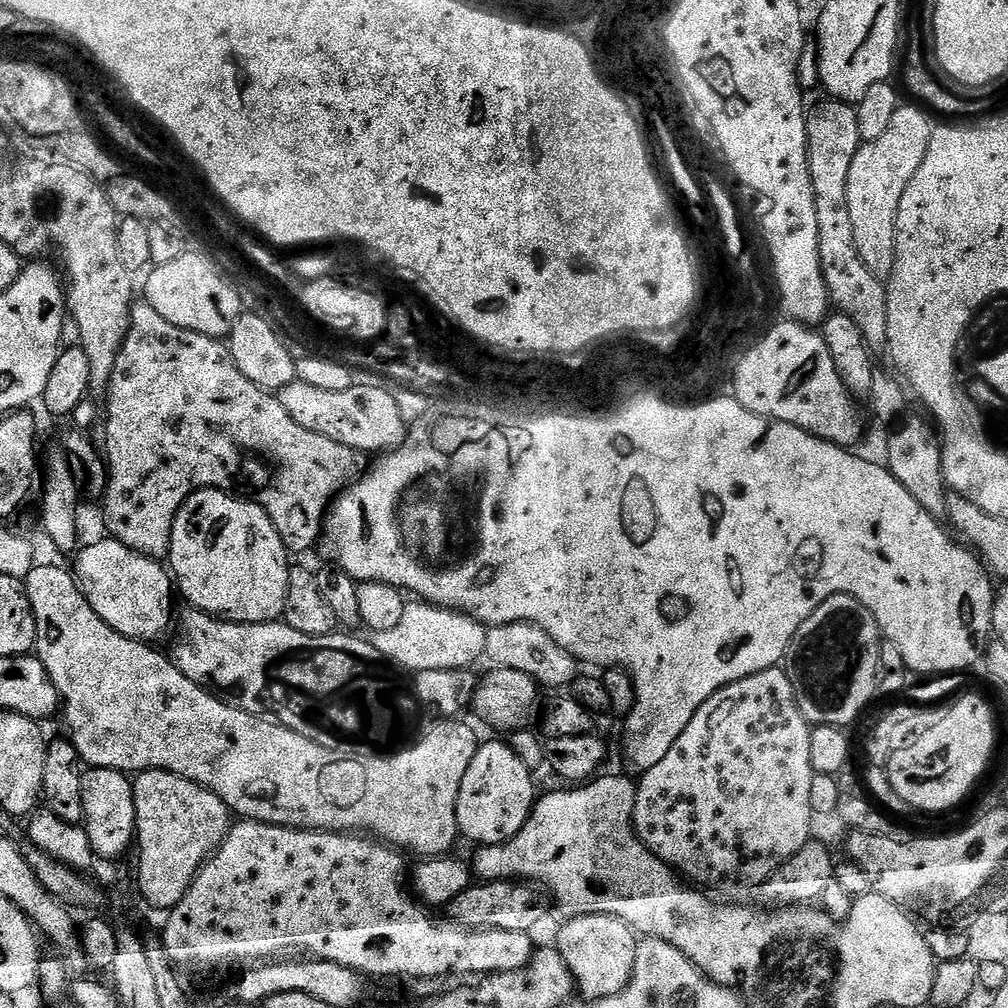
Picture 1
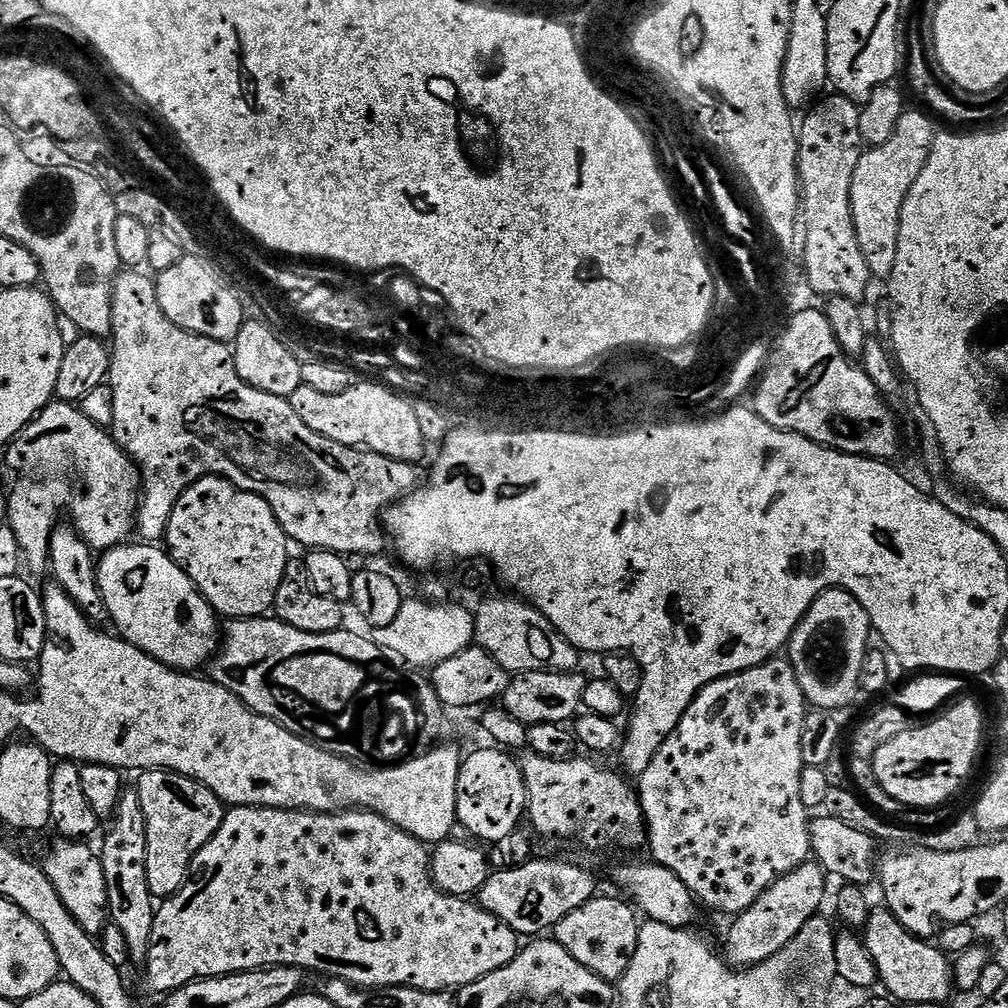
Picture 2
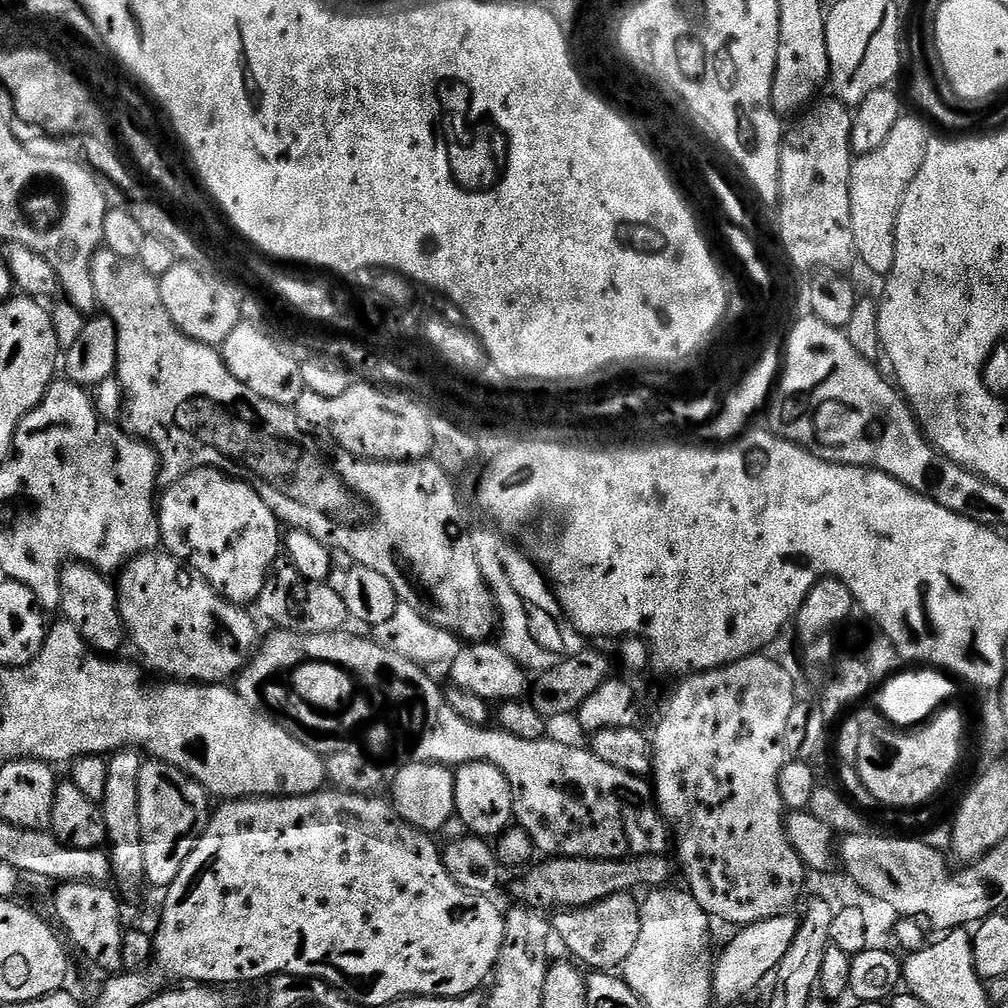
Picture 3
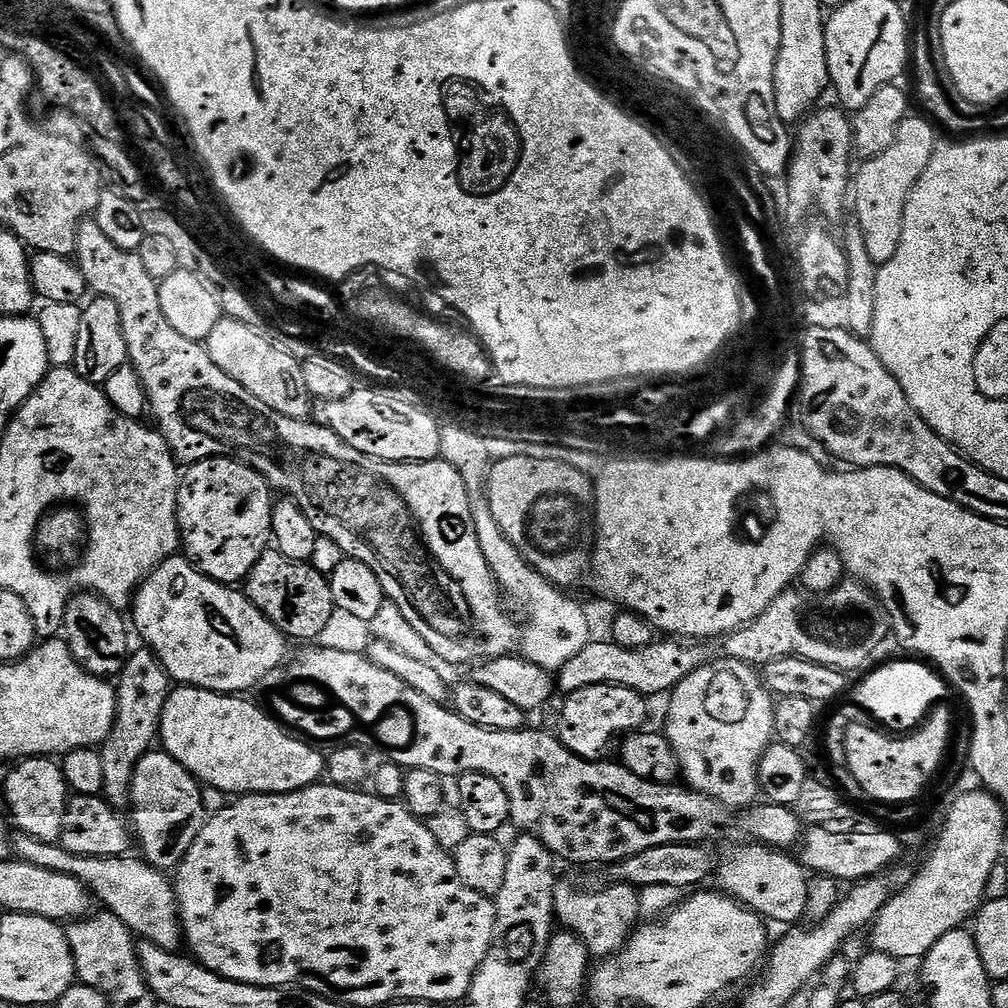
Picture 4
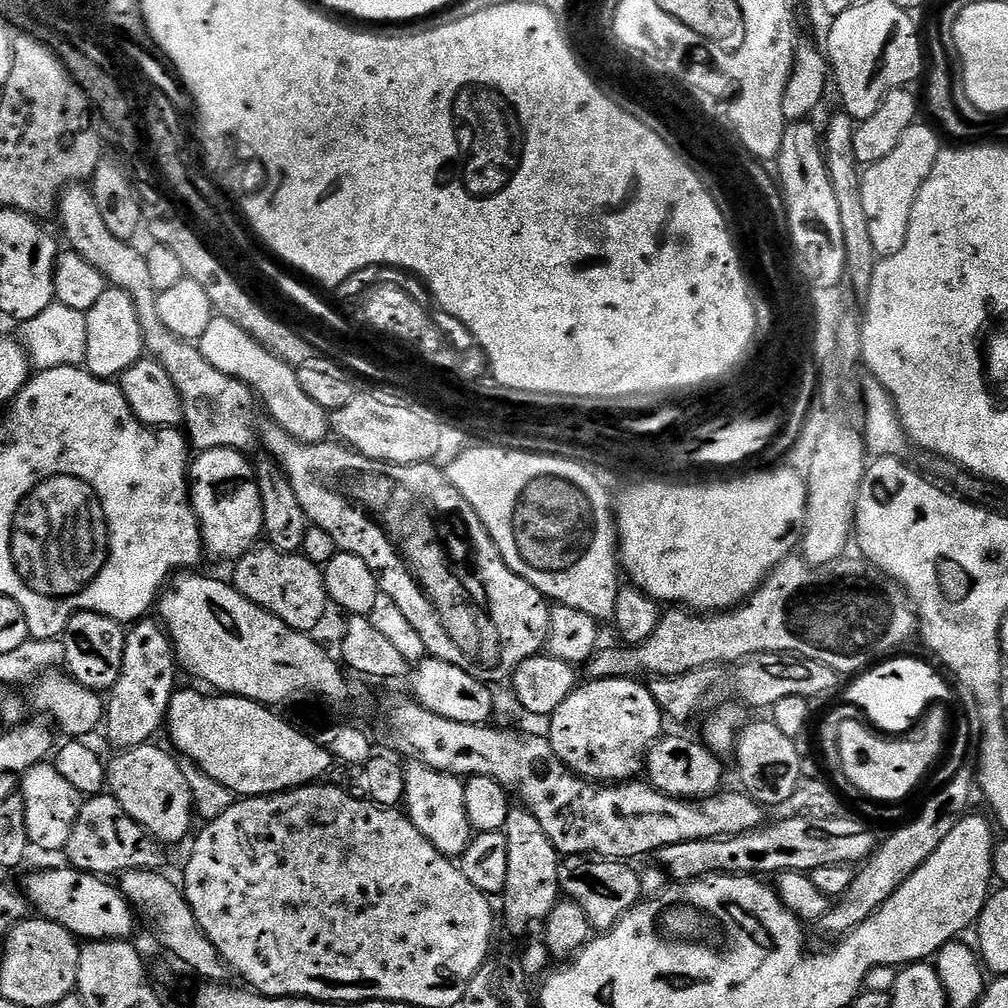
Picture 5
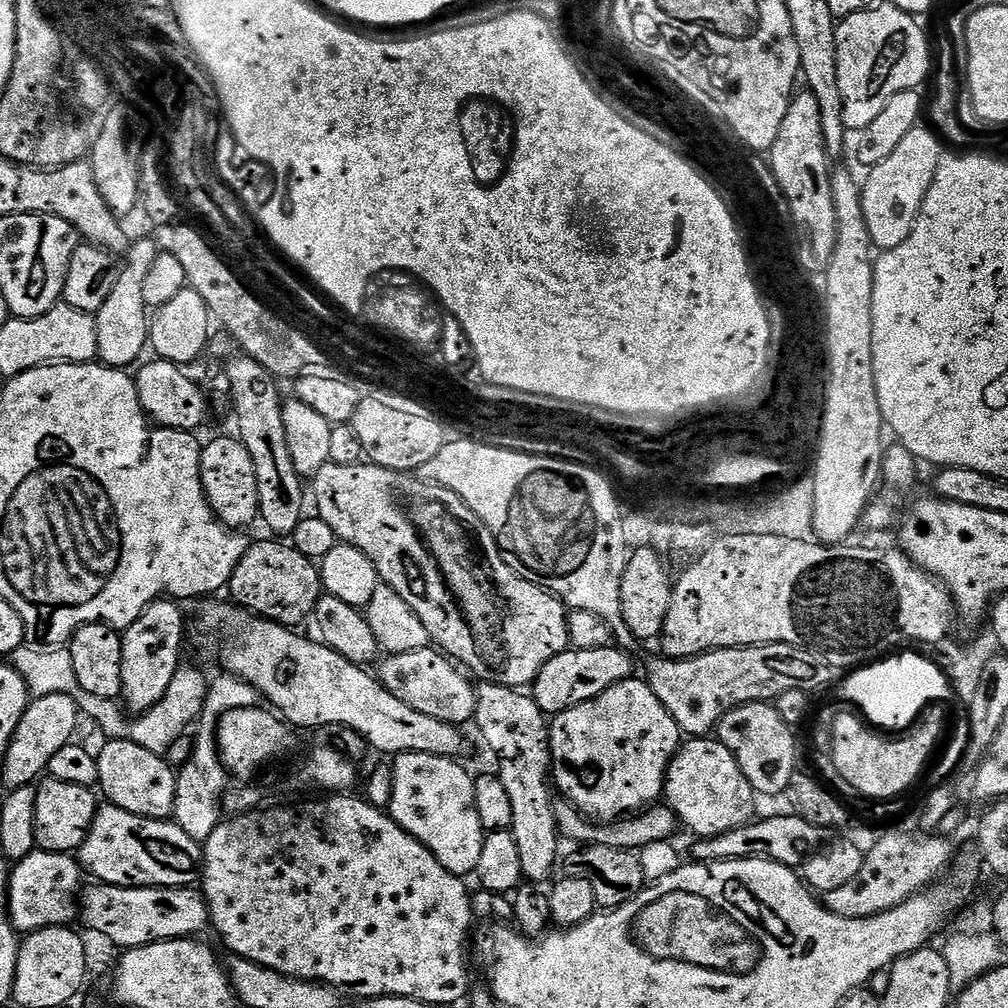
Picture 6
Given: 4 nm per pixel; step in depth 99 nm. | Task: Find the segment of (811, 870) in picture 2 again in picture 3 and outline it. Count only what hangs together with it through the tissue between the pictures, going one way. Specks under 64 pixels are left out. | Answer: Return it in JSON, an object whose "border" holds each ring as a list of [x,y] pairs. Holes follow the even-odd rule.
{"border":[[[779,914],[758,920],[753,924],[743,925],[740,932],[720,952],[720,961],[711,965],[712,998],[717,1005],[734,1004],[743,996],[754,991],[764,979],[771,977],[776,967],[786,958],[786,950],[790,950],[790,942],[794,942],[794,934],[798,923],[792,914]]]}

